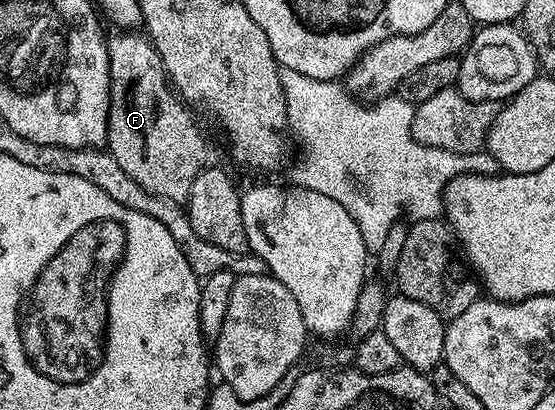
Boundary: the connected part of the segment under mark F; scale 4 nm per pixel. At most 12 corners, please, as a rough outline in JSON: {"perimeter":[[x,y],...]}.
{"perimeter":[[108,38],[106,149],[184,204],[206,166],[151,41]]}

